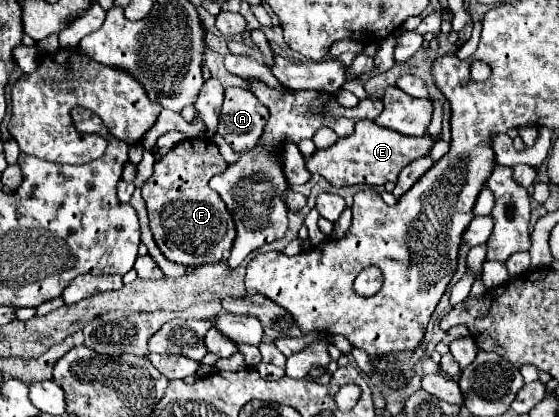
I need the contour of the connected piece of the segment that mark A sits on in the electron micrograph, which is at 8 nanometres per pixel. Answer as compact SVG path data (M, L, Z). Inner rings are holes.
M232 86L225 89L218 134L234 152L244 154L252 150L262 136L266 120L268 108L250 90Z

